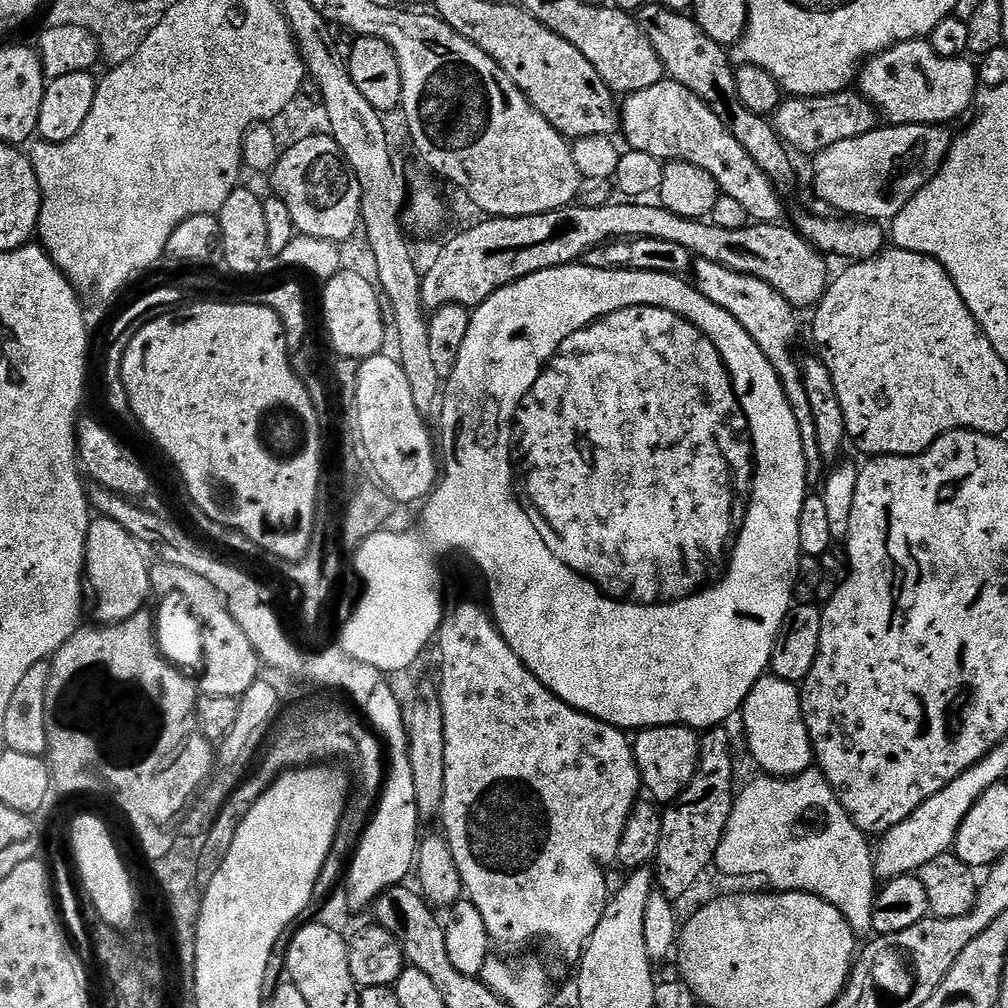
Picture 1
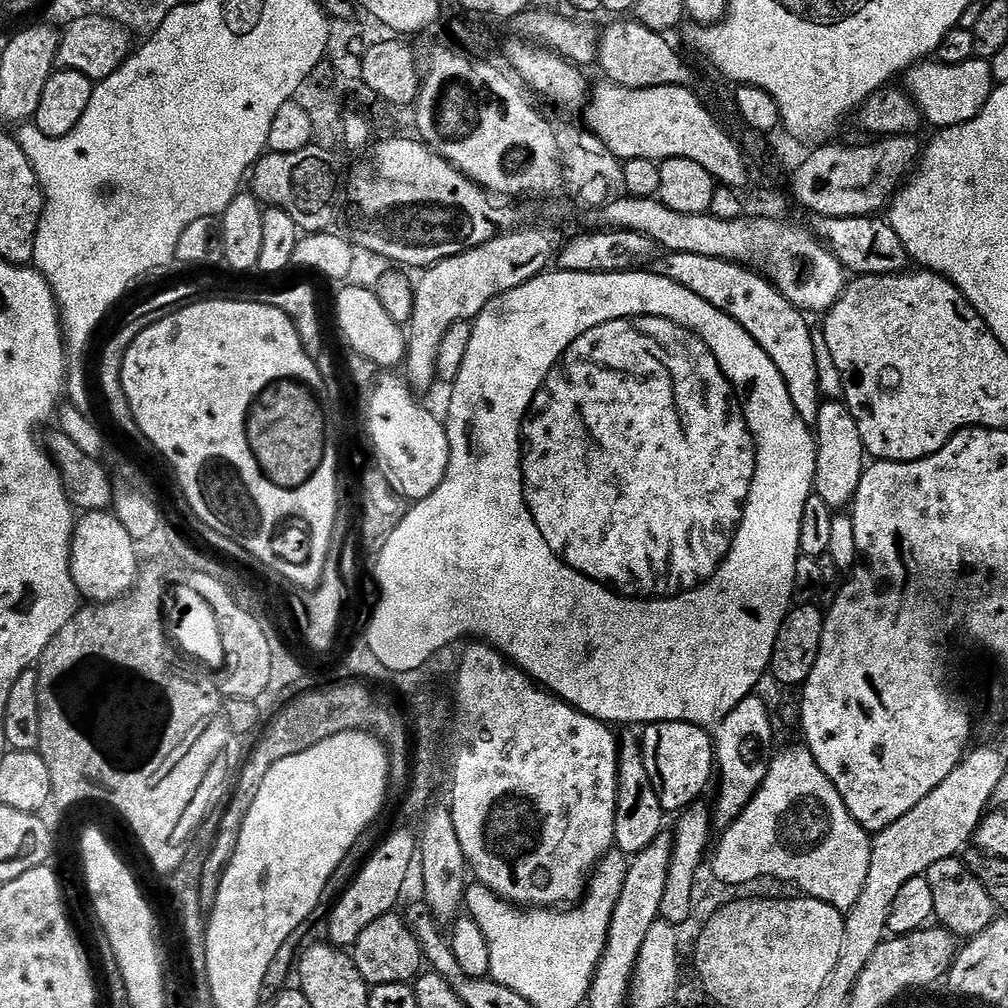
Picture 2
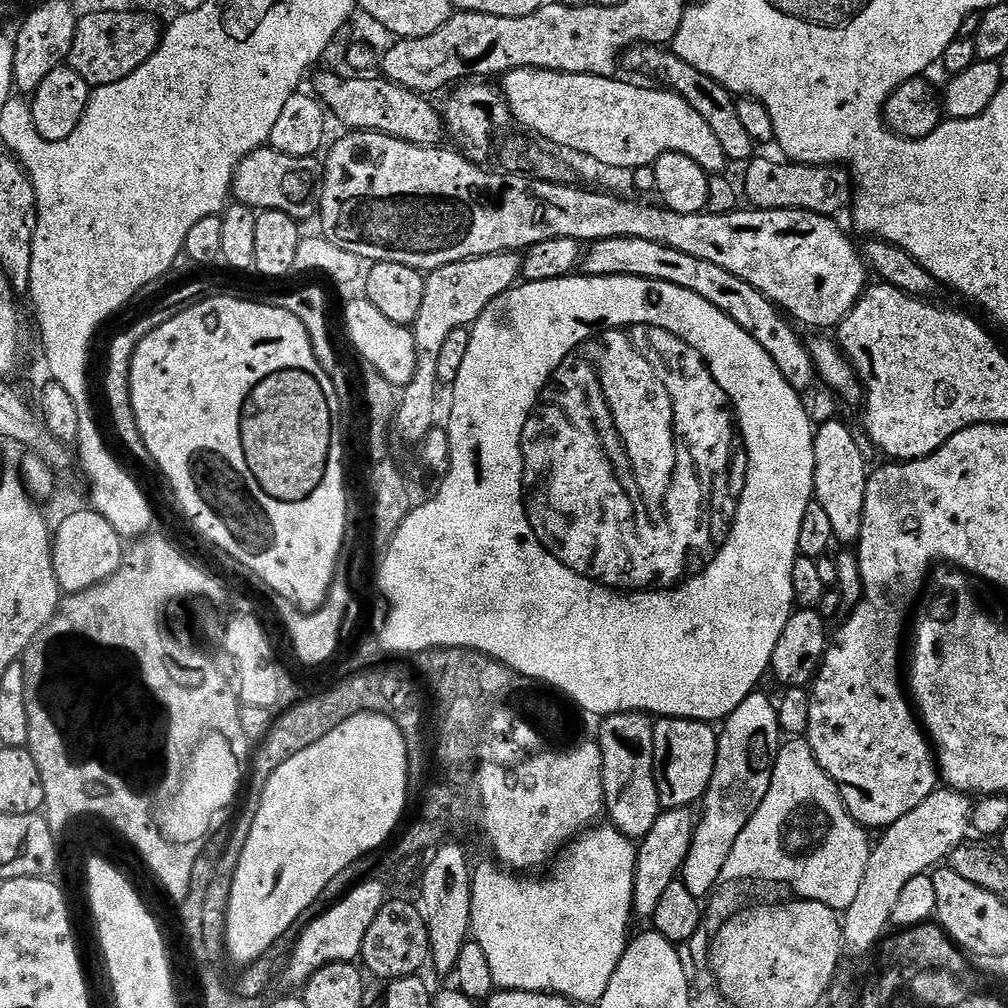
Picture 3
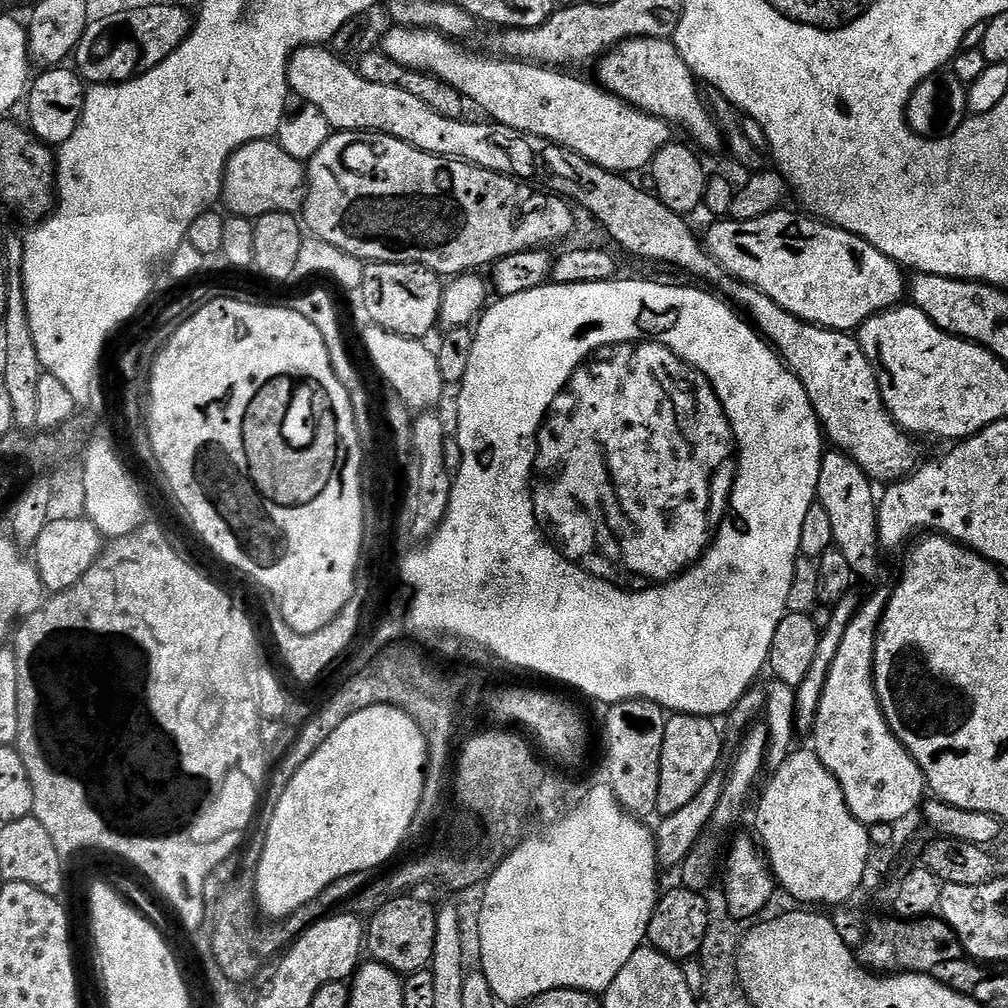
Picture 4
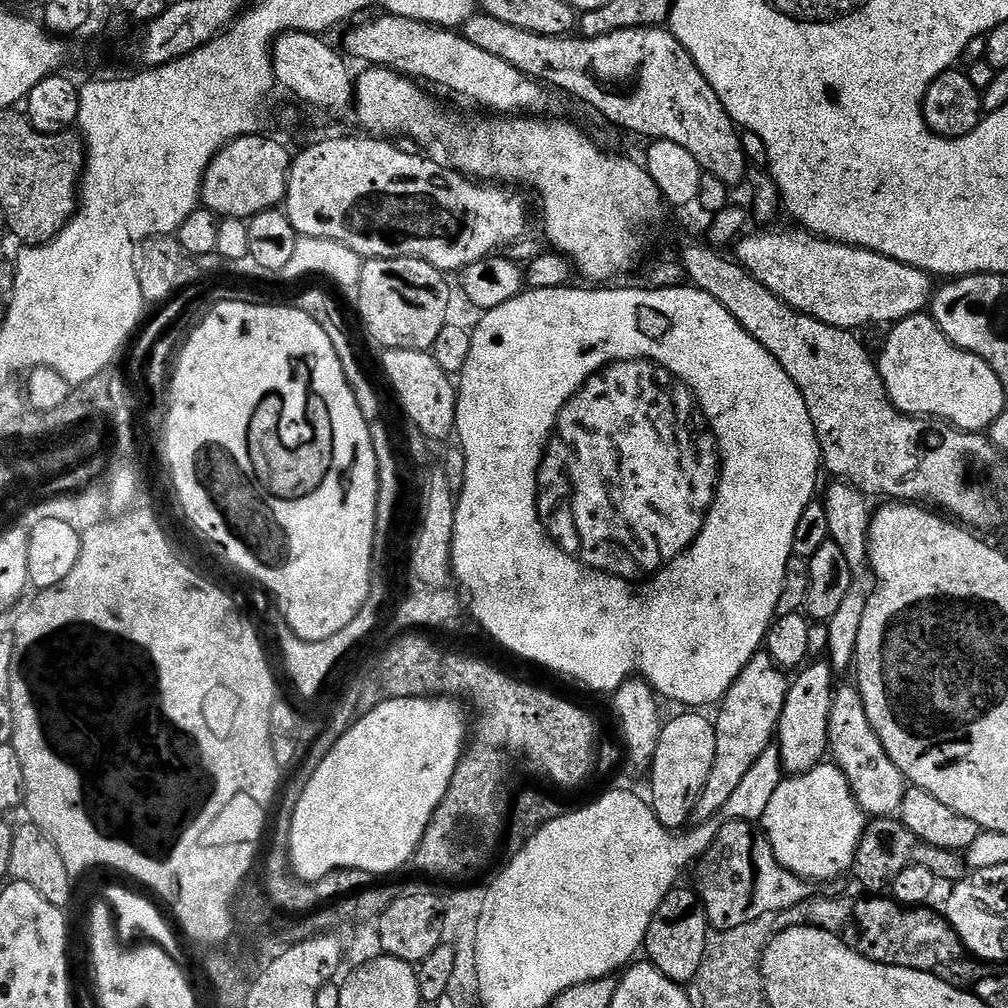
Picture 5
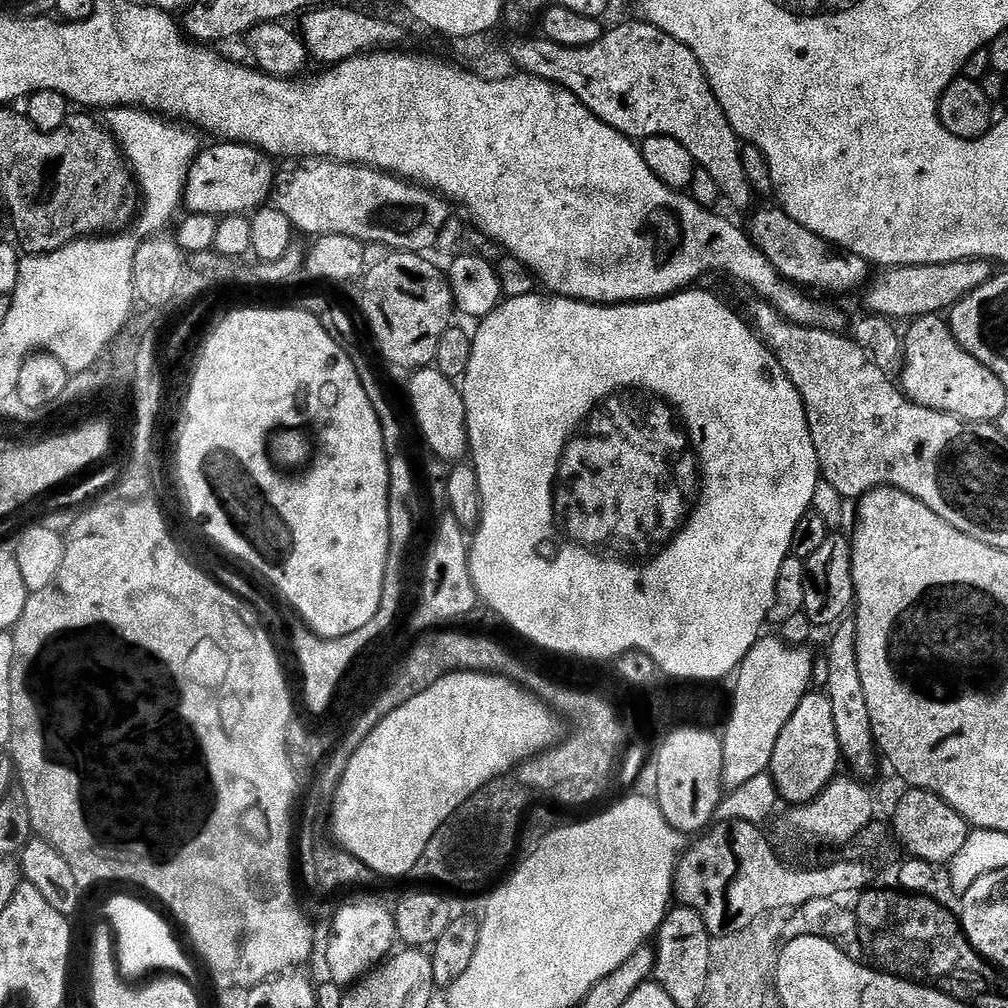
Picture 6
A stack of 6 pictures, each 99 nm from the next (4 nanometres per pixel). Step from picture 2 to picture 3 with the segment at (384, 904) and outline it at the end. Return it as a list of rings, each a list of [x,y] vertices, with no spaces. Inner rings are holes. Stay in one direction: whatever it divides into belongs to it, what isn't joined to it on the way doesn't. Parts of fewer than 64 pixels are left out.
[[[376,878],[357,884],[351,892],[333,903],[328,908],[329,912],[324,912],[317,920],[310,921],[305,926],[304,933],[296,936],[296,947],[292,949],[286,965],[286,976],[297,986],[303,986],[327,964],[350,964],[359,961],[366,930],[370,930],[374,918],[378,918],[378,910],[382,910],[385,903],[384,888]]]

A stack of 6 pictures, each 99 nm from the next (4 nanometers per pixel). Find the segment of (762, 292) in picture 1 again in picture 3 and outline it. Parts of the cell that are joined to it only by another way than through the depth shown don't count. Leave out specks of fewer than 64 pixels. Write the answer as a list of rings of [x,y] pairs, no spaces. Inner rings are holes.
[[[606,238],[591,241],[587,245],[582,272],[586,276],[629,276],[682,286],[682,290],[690,290],[690,294],[706,298],[710,306],[718,306],[722,314],[738,322],[738,326],[742,326],[742,330],[746,330],[746,334],[750,334],[750,338],[754,338],[754,342],[758,342],[758,346],[762,346],[762,350],[774,358],[778,370],[782,370],[782,378],[786,378],[786,382],[790,382],[796,392],[807,393],[807,388],[817,383],[816,367],[809,345],[806,340],[804,344],[803,338],[795,332],[797,329],[793,321],[759,290],[750,286],[750,282],[734,278],[730,270],[722,270],[722,266],[714,266],[714,262],[690,258],[690,254],[682,254],[682,250],[674,250],[646,238]]]

